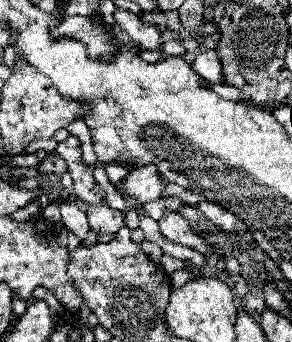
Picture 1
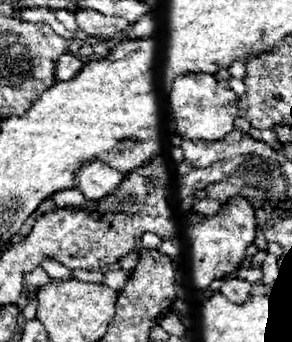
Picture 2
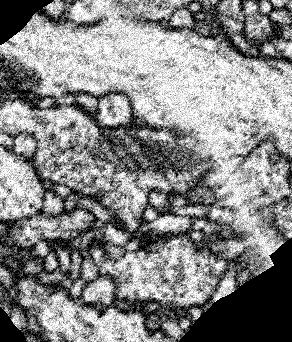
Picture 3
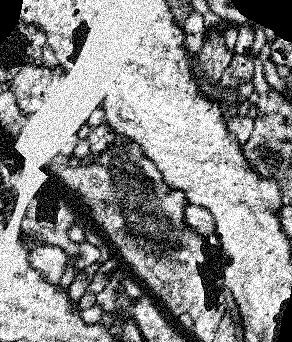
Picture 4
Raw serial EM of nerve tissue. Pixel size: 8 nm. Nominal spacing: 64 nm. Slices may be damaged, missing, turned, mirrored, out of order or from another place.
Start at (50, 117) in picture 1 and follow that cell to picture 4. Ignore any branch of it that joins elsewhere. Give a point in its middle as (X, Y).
(36, 87)

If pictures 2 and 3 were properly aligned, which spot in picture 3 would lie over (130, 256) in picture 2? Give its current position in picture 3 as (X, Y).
(78, 193)

